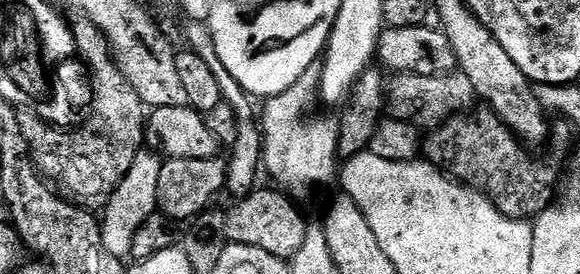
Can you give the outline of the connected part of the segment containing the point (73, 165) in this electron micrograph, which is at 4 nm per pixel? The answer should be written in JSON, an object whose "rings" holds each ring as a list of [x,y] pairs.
{"rings":[[[87,18],[73,19],[70,27],[76,39],[79,59],[86,65],[94,85],[91,115],[74,128],[58,128],[48,124],[33,108],[17,111],[16,117],[22,138],[28,143],[30,159],[41,176],[49,181],[60,180],[65,188],[63,191],[73,192],[68,193],[73,197],[81,196],[76,197],[81,201],[96,200],[99,196],[107,198],[126,178],[130,166],[134,166],[134,158],[145,147],[146,106],[142,98],[138,98],[138,90],[130,86],[116,65],[116,58],[102,30],[98,30],[98,26]]]}

